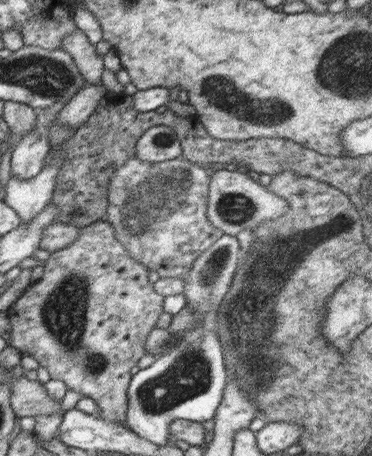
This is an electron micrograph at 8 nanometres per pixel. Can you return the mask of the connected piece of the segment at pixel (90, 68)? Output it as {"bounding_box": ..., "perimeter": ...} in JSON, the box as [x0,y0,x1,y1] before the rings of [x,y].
{"bounding_box":[62,28,104,85],"perimeter":[[[76,28],[62,41],[62,48],[67,51],[78,65],[79,72],[87,83],[98,85],[104,68],[104,56],[97,53],[97,48],[89,42],[82,30]]]}

